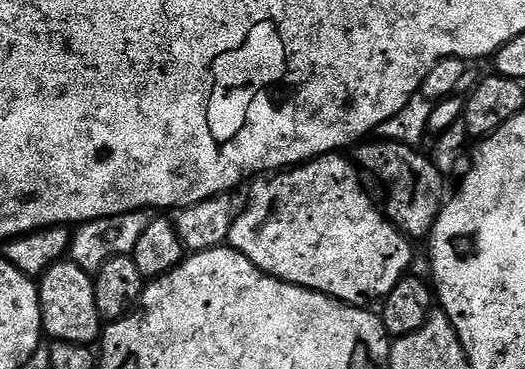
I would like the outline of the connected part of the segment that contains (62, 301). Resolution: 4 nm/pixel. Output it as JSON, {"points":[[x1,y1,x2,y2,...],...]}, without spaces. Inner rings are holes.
{"points":[[64,257,53,264,43,275,38,276,39,304,43,334,51,341,73,341,94,344,101,335,101,320,97,313,95,280,92,272,81,269,70,258]]}

